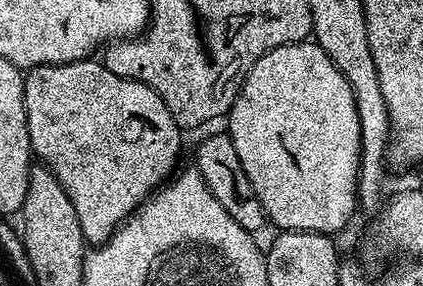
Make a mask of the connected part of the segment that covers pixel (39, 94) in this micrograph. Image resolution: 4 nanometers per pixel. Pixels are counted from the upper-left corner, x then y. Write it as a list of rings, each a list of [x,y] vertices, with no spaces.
[[[96,59],[76,60],[70,64],[39,64],[35,68],[30,68],[24,73],[25,77],[25,113],[27,114],[27,130],[29,131],[29,147],[32,155],[37,156],[42,165],[55,174],[59,186],[71,198],[71,206],[75,206],[75,218],[79,218],[81,233],[85,235],[86,241],[90,245],[100,246],[125,223],[137,210],[150,199],[174,175],[173,167],[177,164],[177,159],[181,156],[181,136],[182,129],[177,127],[175,118],[171,118],[171,110],[163,106],[163,98],[151,90],[143,82],[135,82],[127,78],[119,78],[119,74],[111,74],[111,70],[105,68],[104,63]]]

